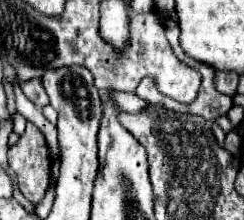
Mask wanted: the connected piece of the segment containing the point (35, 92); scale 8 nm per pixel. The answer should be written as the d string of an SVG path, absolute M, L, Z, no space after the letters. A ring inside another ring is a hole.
M34 79L34 81L26 81L26 97L34 103L34 105L48 105L48 95L42 87L42 81L40 79Z

